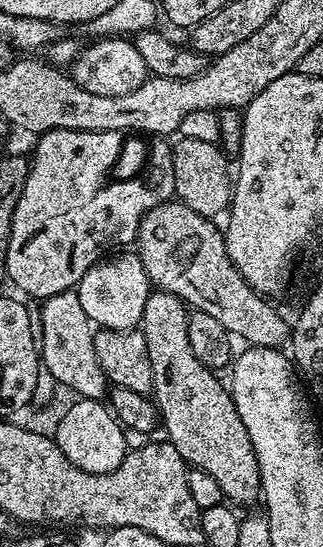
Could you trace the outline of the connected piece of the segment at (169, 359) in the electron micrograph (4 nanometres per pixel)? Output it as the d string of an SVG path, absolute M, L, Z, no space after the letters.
M158 290L150 291L147 302L143 306L143 314L139 331L147 342L147 358L151 358L151 378L153 379L152 399L159 413L160 423L165 424L168 443L179 450L189 468L207 470L215 482L219 482L221 495L230 505L249 504L261 496L261 475L259 462L255 458L255 446L251 446L251 434L247 434L247 426L243 426L243 418L239 418L239 410L235 410L232 391L217 381L218 373L212 368L203 366L199 358L191 350L189 341L190 309L175 294Z

